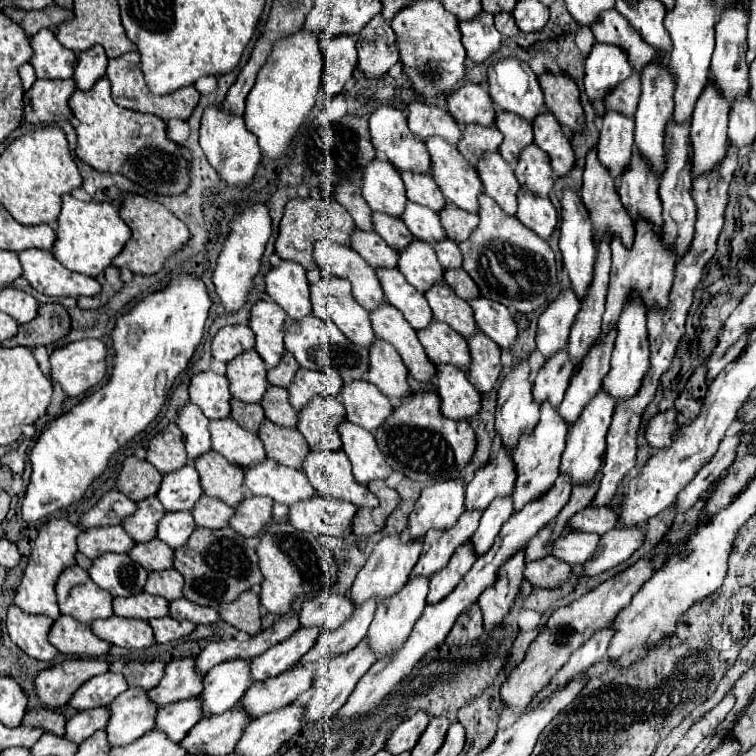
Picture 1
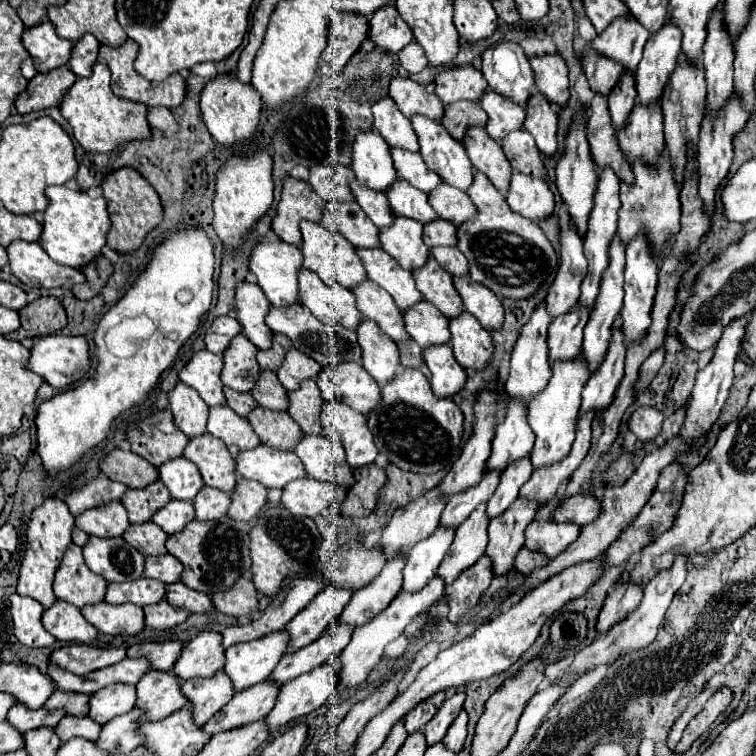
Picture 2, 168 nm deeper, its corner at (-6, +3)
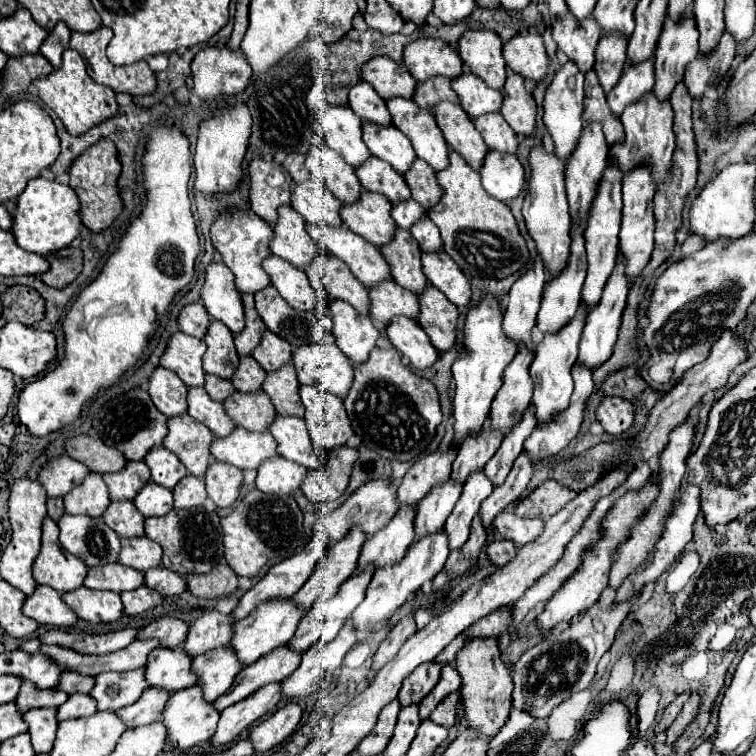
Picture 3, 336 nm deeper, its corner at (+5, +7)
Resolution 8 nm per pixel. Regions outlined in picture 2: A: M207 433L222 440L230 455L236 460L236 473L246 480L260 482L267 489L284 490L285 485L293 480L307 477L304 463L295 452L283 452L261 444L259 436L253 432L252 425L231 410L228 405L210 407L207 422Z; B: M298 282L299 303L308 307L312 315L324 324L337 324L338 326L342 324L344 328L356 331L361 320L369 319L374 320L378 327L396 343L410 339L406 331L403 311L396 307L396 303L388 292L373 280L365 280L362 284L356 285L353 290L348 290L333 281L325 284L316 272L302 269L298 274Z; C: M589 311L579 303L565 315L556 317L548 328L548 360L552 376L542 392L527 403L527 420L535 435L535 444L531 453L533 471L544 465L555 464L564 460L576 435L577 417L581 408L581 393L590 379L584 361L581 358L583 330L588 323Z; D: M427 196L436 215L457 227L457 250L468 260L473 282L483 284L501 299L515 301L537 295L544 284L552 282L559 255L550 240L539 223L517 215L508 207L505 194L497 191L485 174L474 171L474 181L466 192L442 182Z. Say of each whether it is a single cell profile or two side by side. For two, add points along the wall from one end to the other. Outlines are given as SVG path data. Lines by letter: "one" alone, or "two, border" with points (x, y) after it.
A: two, border (260, 442), (252, 449), (246, 449), (234, 456)
B: two, border (351, 290), (355, 298), (355, 305), (363, 318)
C: two, border (580, 356), (571, 361), (556, 361), (551, 365)
D: two, border (466, 192), (478, 212), (473, 218), (467, 219), (457, 227)

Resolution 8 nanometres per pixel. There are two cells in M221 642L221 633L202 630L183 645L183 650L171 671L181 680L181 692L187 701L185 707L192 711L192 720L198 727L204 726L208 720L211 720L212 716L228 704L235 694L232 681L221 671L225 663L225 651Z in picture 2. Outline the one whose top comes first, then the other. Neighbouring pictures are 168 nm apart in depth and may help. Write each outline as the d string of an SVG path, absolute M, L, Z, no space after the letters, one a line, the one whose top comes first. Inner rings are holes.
M202 630L183 645L172 674L181 681L214 676L225 663L225 651L221 642L221 633Z
M222 671L209 678L181 681L181 692L187 701L185 707L192 711L192 720L198 727L211 720L235 694L232 681Z

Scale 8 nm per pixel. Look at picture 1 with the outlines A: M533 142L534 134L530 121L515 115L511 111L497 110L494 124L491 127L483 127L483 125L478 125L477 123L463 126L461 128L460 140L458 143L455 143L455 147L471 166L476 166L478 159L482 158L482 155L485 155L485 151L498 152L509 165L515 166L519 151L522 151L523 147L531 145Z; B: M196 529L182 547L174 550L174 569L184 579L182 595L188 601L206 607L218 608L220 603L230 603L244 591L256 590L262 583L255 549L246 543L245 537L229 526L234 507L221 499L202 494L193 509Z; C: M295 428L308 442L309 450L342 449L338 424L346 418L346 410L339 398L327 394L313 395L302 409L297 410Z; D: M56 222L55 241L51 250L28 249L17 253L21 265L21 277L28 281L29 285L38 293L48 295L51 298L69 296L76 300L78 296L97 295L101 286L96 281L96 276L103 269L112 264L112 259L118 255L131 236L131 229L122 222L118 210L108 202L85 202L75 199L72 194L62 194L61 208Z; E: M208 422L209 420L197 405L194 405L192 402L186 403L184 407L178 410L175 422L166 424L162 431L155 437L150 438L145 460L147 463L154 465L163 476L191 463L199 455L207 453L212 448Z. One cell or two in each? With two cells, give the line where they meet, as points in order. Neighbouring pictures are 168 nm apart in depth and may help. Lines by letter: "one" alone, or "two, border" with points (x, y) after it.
A: two, border (494, 124), (502, 136), (501, 143), (497, 147), (498, 151)
B: two, border (197, 526), (207, 528), (228, 526)
C: one
D: two, border (50, 250), (49, 252), (70, 270), (94, 277)
E: two, border (175, 422), (174, 424), (181, 433), (187, 459), (190, 462)

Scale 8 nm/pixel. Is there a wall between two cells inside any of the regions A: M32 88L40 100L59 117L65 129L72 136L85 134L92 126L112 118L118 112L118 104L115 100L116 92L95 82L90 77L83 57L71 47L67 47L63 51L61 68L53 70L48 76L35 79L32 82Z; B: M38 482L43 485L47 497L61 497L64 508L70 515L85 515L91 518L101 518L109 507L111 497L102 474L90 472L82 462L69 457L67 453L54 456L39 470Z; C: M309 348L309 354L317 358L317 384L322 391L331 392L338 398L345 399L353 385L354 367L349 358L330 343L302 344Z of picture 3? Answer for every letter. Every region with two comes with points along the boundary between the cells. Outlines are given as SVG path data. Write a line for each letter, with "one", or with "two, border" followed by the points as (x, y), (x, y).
A: one
B: two, border (90, 472), (76, 484), (62, 497)
C: one

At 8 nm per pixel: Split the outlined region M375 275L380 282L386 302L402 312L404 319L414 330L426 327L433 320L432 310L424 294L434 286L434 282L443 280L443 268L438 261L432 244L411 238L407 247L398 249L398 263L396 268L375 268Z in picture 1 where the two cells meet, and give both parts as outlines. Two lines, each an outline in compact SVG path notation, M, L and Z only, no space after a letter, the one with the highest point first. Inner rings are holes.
M411 238L407 247L398 249L398 271L419 293L425 293L434 282L443 280L443 268L432 244Z
M375 268L386 302L402 312L404 319L414 330L426 327L433 320L432 310L424 294L406 282L398 268Z

